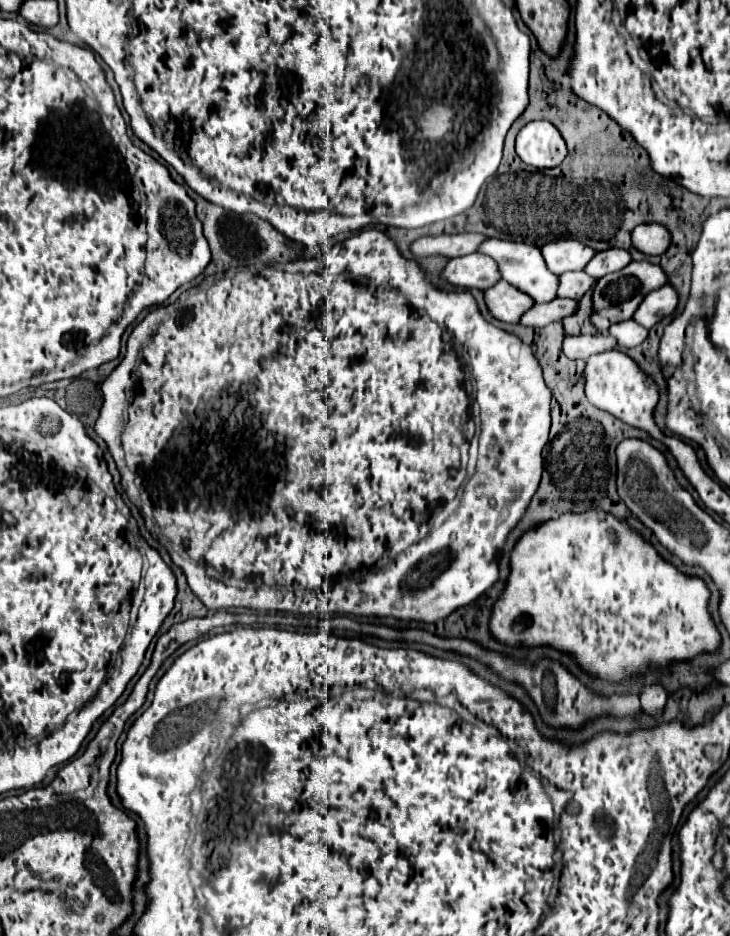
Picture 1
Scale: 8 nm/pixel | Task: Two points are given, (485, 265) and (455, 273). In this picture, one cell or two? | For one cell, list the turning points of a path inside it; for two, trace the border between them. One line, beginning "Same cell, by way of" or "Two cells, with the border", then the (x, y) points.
Same cell, by way of (471, 278)

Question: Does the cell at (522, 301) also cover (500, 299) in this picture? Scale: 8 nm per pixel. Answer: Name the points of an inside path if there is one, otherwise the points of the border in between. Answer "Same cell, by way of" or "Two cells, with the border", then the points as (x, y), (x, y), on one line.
Same cell, by way of (511, 302)

